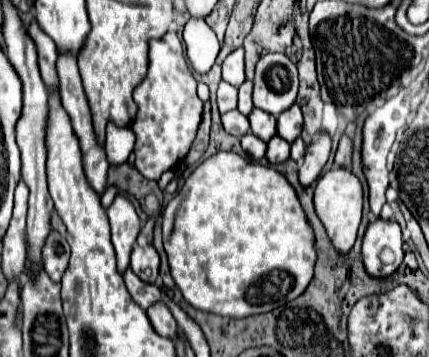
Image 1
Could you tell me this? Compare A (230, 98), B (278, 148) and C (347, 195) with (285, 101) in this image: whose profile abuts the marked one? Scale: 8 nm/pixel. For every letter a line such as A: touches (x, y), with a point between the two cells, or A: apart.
A: apart
B: apart
C: apart

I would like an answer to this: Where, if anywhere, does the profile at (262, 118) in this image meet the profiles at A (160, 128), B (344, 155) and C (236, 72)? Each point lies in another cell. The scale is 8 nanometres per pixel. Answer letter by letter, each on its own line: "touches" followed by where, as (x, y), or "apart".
A: apart
B: apart
C: apart

